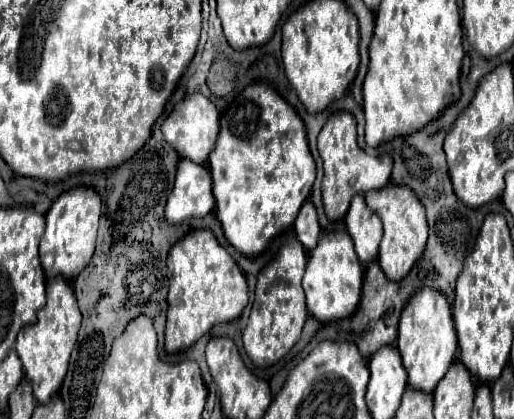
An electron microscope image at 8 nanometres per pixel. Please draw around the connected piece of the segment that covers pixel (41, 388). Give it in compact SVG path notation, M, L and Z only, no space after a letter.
M50 279L48 281L48 303L38 313L38 323L24 327L16 339L16 353L22 359L24 373L34 387L34 395L36 395L38 403L48 403L50 397L60 389L60 385L66 377L70 353L76 345L80 319L82 319L82 315L76 305L76 297L74 297L74 289L72 289L70 281Z

